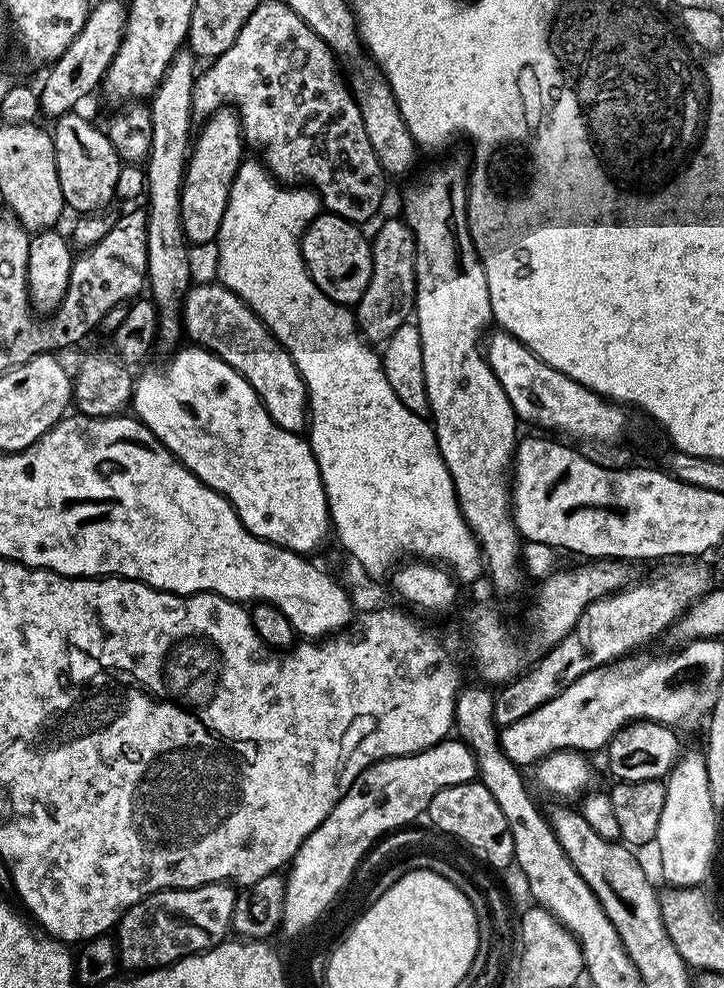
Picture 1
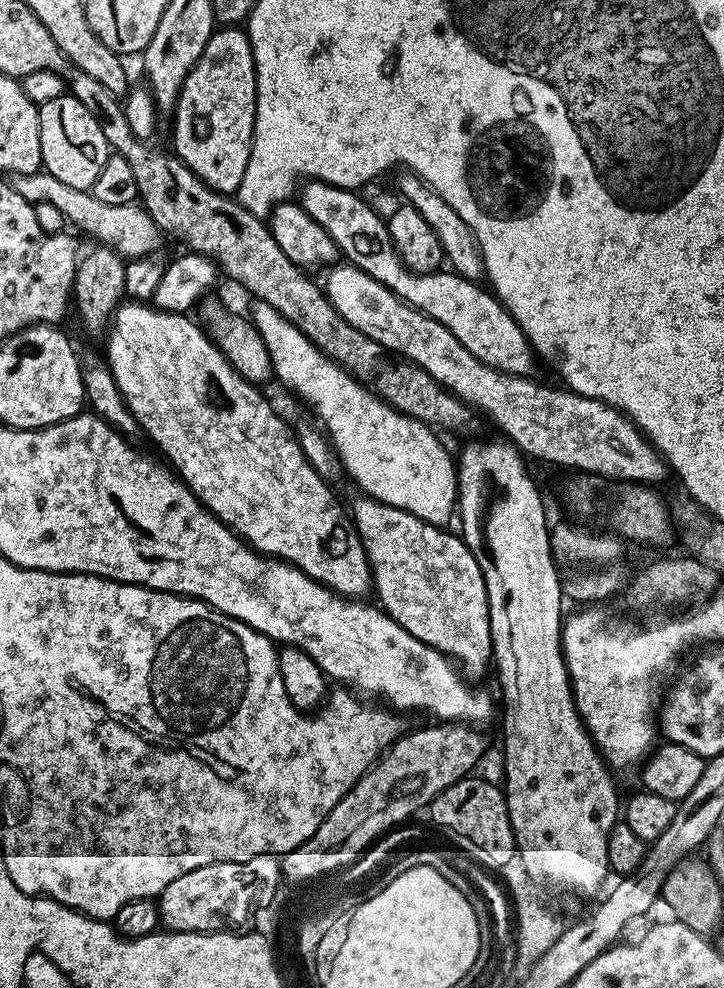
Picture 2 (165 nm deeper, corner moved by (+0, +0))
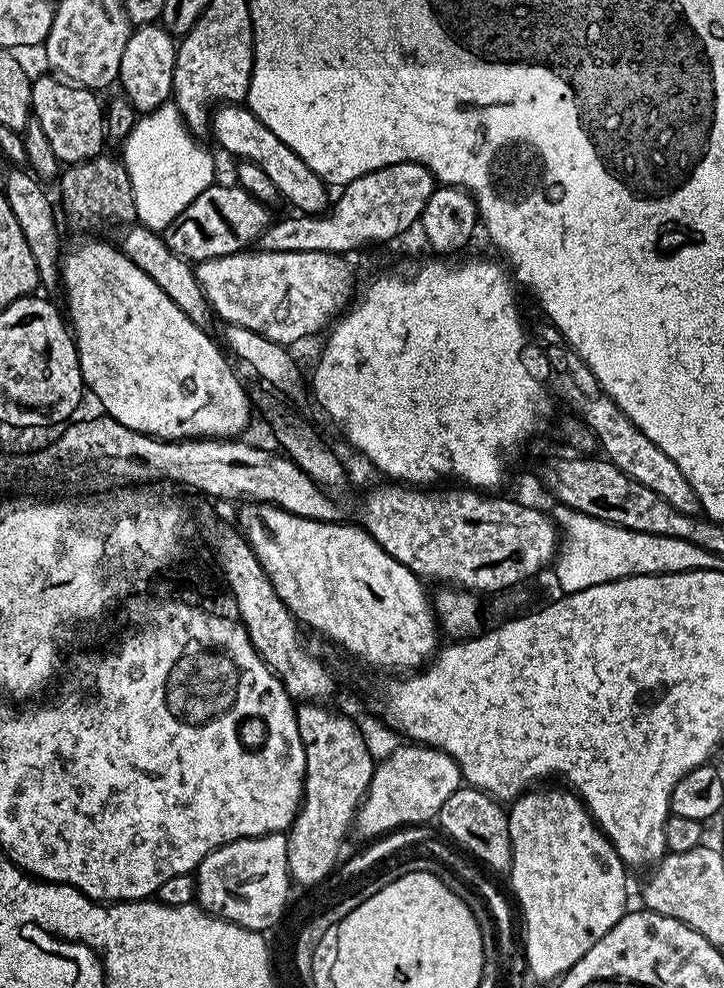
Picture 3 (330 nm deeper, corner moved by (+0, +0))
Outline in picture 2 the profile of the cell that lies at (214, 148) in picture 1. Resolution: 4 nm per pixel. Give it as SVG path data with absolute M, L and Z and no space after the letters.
M220 26L213 31L210 42L206 42L206 50L202 50L202 58L198 58L194 70L186 74L186 82L182 82L182 90L170 119L171 147L181 162L190 166L190 170L194 170L194 174L198 174L198 178L202 178L202 182L216 192L239 193L246 174L246 162L250 162L252 131L256 121L256 63L252 57L252 43L243 27Z

